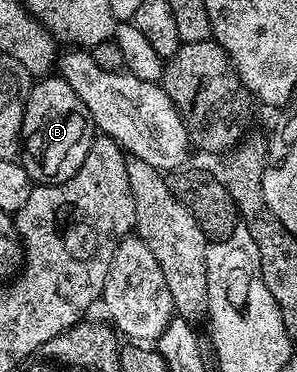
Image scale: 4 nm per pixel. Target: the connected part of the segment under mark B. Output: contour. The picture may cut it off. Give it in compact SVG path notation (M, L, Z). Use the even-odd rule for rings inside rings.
M51 74L32 83L21 137L21 163L32 182L36 185L60 184L73 178L73 174L81 170L81 162L85 162L96 135L97 129L91 123L89 110L85 102L77 98L77 90Z

